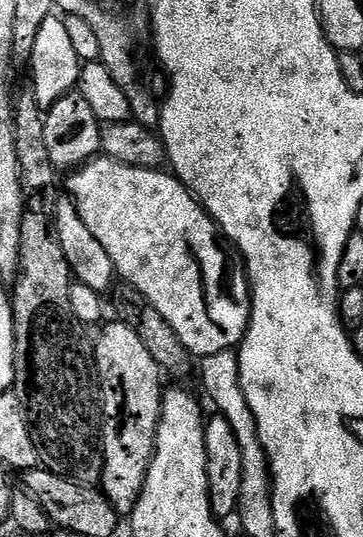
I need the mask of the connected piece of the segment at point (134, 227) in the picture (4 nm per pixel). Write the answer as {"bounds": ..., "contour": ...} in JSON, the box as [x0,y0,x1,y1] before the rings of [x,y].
{"bounds":[67,156,249,358],"contour":[[[98,156],[68,175],[67,194],[72,198],[79,216],[83,216],[83,224],[91,228],[95,240],[99,240],[107,256],[111,256],[116,277],[124,285],[137,289],[156,308],[159,316],[175,328],[189,353],[201,358],[224,354],[240,347],[241,339],[249,328],[249,276],[244,265],[223,241],[217,223],[205,207],[179,179],[165,172],[161,168],[135,168]]]}

